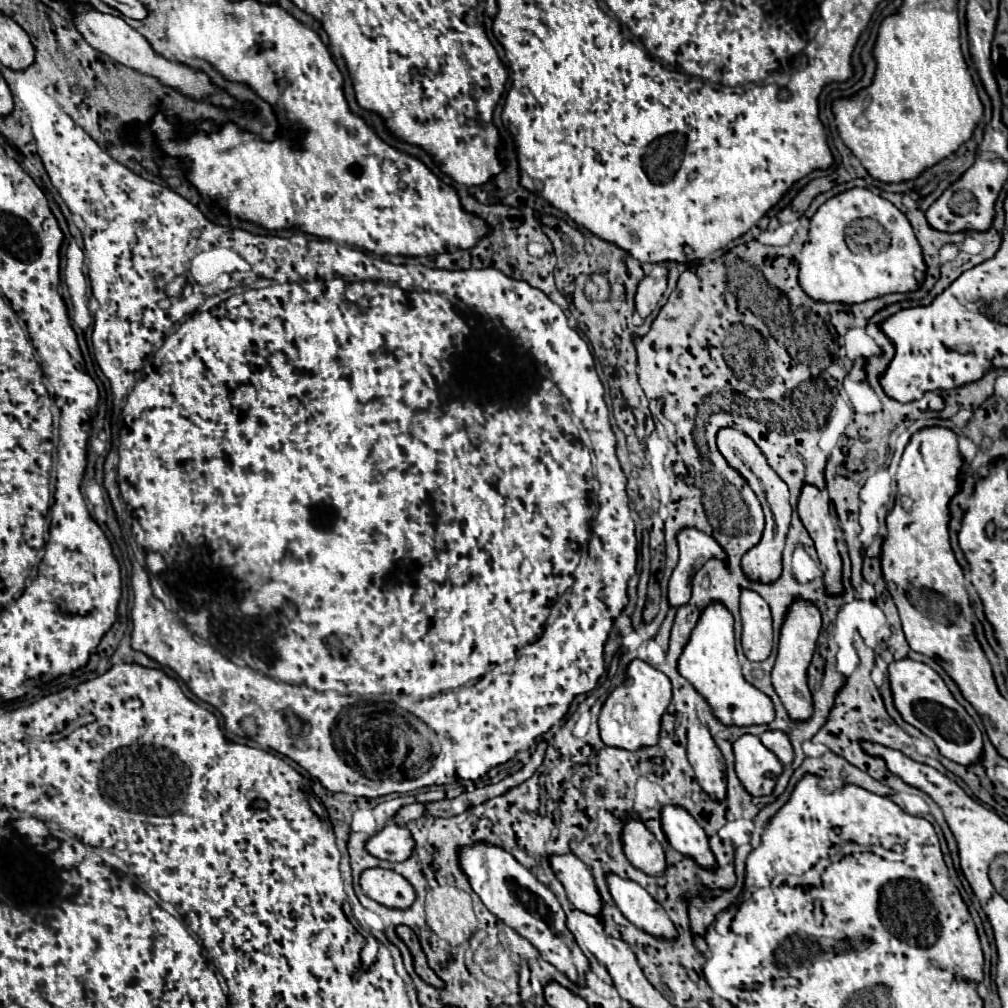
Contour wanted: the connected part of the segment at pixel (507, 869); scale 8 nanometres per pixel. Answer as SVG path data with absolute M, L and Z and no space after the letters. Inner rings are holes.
M485 842L459 848L459 866L465 872L473 892L481 898L481 902L487 906L489 912L493 912L515 932L525 936L547 962L551 962L555 968L567 974L573 982L577 984L585 982L589 962L583 956L581 948L575 944L573 934L565 926L565 912L561 904L545 884L541 884L507 850Z

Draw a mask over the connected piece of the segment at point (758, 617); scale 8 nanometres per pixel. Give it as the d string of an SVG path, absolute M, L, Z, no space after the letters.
M741 588L741 620L743 620L743 652L749 660L761 662L771 654L773 628L767 602L753 590Z

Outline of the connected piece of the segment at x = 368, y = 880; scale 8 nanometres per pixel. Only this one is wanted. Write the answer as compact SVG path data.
M367 868L359 878L359 886L365 896L387 908L409 908L415 900L413 886L393 870Z

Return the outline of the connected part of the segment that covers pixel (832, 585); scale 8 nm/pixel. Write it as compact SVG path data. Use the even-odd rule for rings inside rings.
M803 484L799 504L799 518L815 542L817 556L825 572L825 586L829 594L839 594L841 588L841 556L835 548L835 526L829 512L829 496L813 484Z

